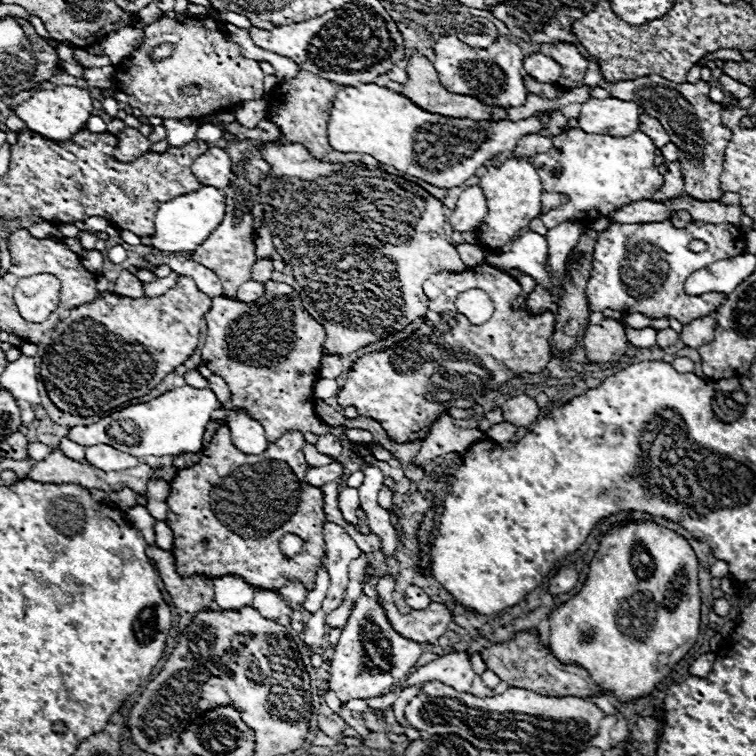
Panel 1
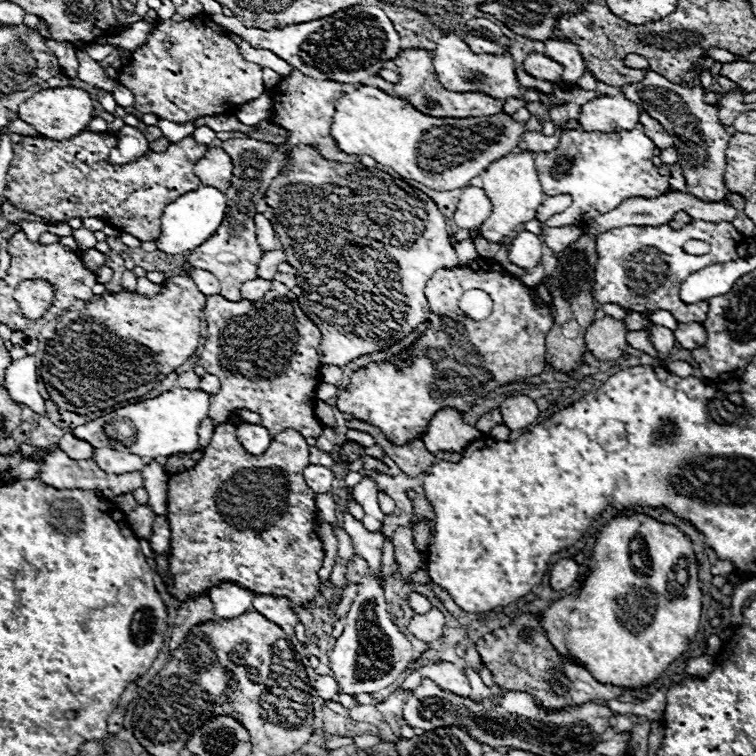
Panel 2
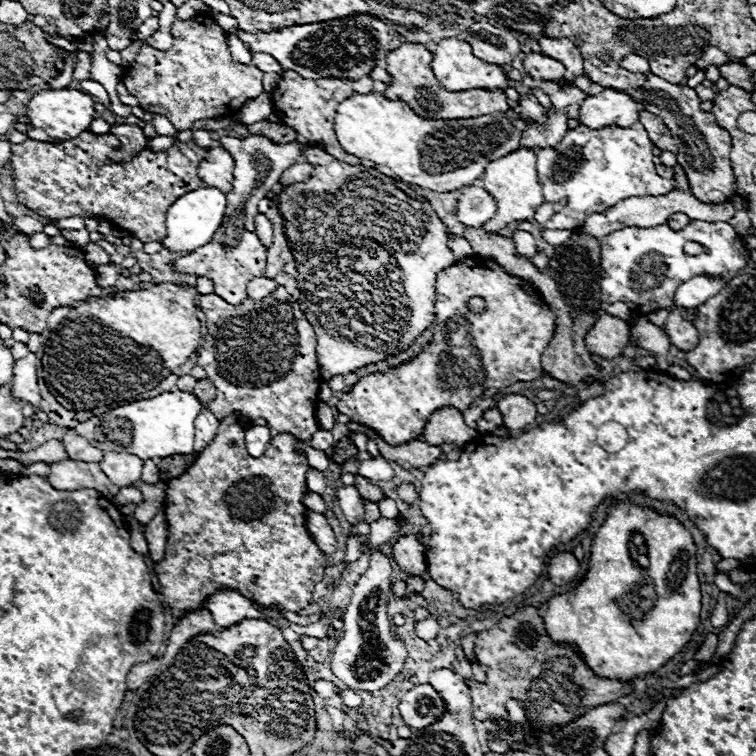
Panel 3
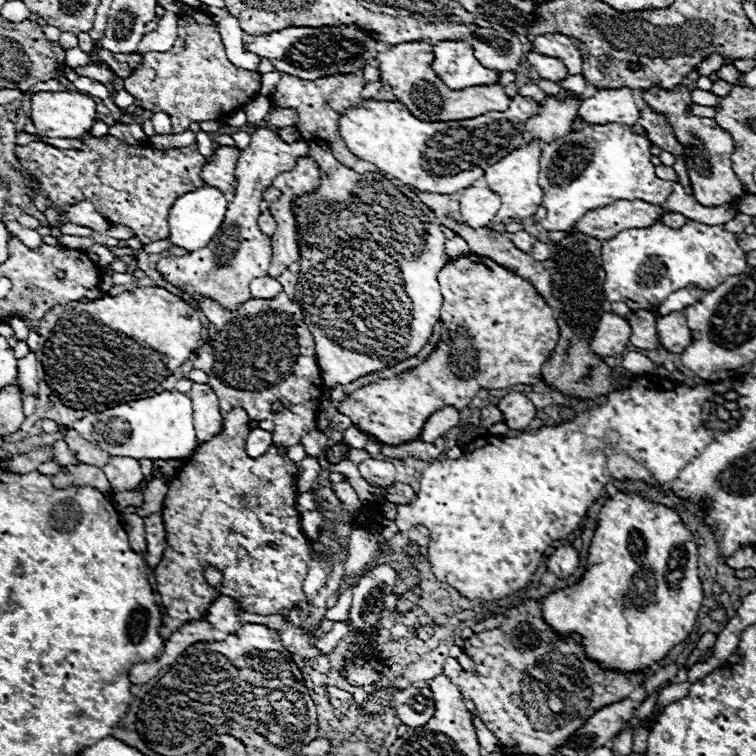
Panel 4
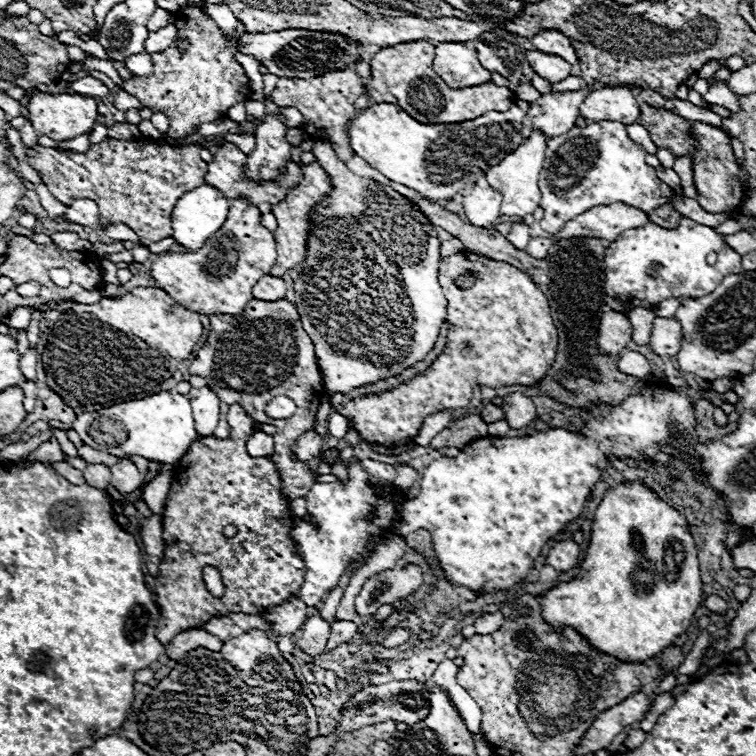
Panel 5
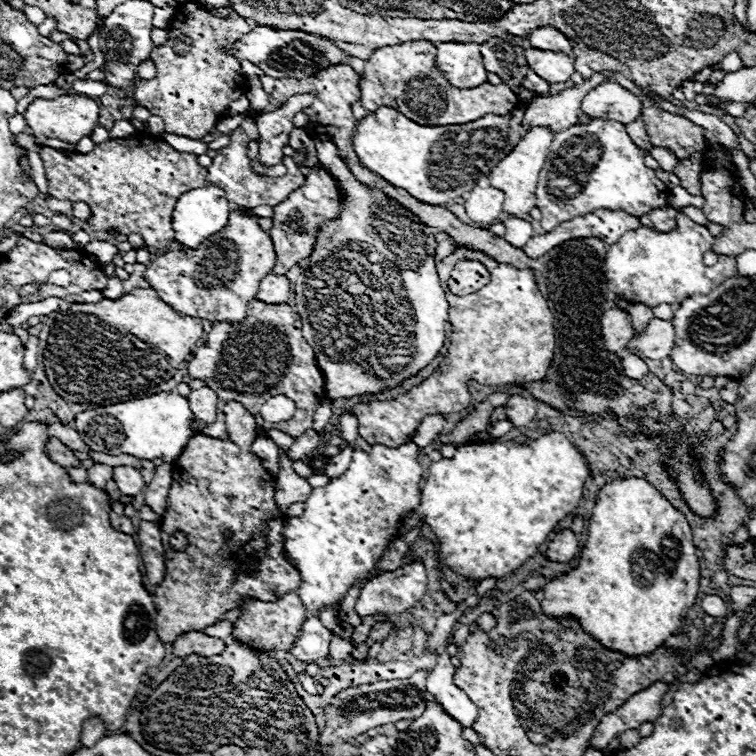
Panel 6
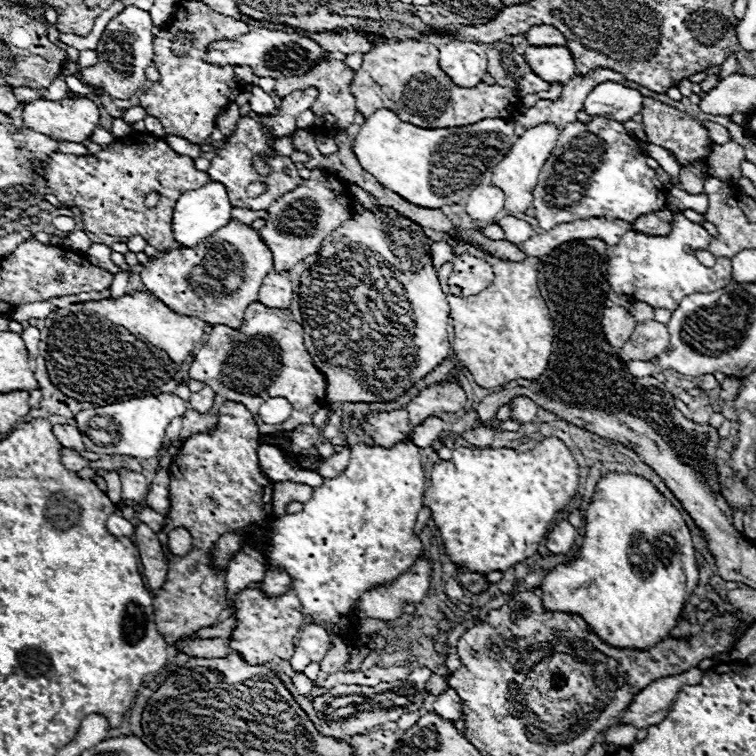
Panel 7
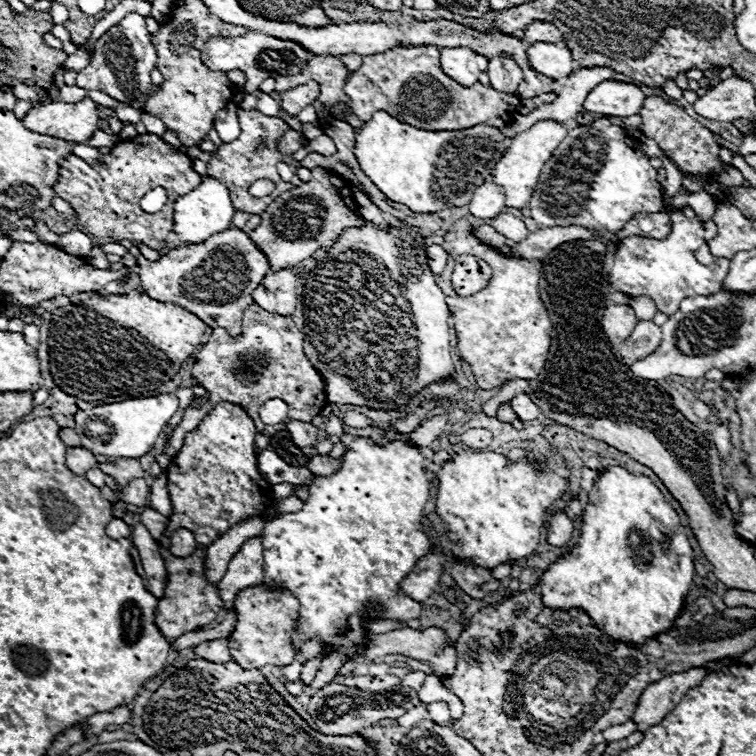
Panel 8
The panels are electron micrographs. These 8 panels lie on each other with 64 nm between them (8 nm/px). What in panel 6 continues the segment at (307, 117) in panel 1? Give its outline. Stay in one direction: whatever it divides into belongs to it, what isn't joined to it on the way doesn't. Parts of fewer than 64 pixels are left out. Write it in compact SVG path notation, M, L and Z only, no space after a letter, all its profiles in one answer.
M336 64L334 68L324 68L322 72L318 72L318 76L310 76L306 80L290 80L290 78L282 78L276 80L276 88L272 92L272 98L278 100L280 104L284 104L290 96L294 94L308 94L314 92L316 100L312 102L310 108L306 108L304 112L310 118L310 126L306 126L306 132L312 134L312 124L314 124L314 134L318 134L318 124L322 128L322 134L330 136L338 148L338 154L342 158L346 158L352 152L352 144L350 144L350 134L356 126L356 118L352 114L352 104L360 98L360 86L358 86L358 74L346 66L346 64Z

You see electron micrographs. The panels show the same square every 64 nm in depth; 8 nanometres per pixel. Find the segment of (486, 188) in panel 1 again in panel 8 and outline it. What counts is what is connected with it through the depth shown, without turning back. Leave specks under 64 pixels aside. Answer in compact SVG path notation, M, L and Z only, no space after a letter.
M544 120L544 122L534 124L530 130L514 136L514 142L510 144L510 148L504 152L504 156L498 160L498 164L492 170L494 184L504 188L506 206L518 208L518 210L528 206L528 202L532 198L532 192L534 192L534 186L538 182L542 166L552 156L554 148L564 140L566 132L568 132L566 126L562 126L562 124L554 122L554 120Z

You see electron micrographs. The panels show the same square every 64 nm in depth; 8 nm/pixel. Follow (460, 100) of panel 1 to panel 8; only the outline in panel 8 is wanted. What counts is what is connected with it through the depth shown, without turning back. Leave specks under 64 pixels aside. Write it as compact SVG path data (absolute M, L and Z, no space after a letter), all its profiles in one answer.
M396 46L362 58L362 66L350 74L344 92L352 100L354 114L366 122L376 110L386 110L394 118L422 130L462 130L476 124L504 126L518 112L516 94L498 92L492 86L460 86L440 68L440 50L428 46Z

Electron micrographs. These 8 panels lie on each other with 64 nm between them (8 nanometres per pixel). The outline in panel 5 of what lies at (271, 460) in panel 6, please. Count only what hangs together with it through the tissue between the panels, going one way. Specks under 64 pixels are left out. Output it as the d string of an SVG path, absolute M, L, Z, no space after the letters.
M256 430L250 440L248 440L248 452L250 456L270 456L274 454L274 440L270 434L262 432L262 430Z

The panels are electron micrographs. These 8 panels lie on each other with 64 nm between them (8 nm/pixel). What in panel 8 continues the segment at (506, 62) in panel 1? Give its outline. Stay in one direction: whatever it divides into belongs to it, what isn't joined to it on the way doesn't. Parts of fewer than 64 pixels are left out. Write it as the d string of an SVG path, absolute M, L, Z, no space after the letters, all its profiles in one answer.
M466 46L440 48L440 66L458 84L472 86L478 82L478 76L486 72L488 58Z

